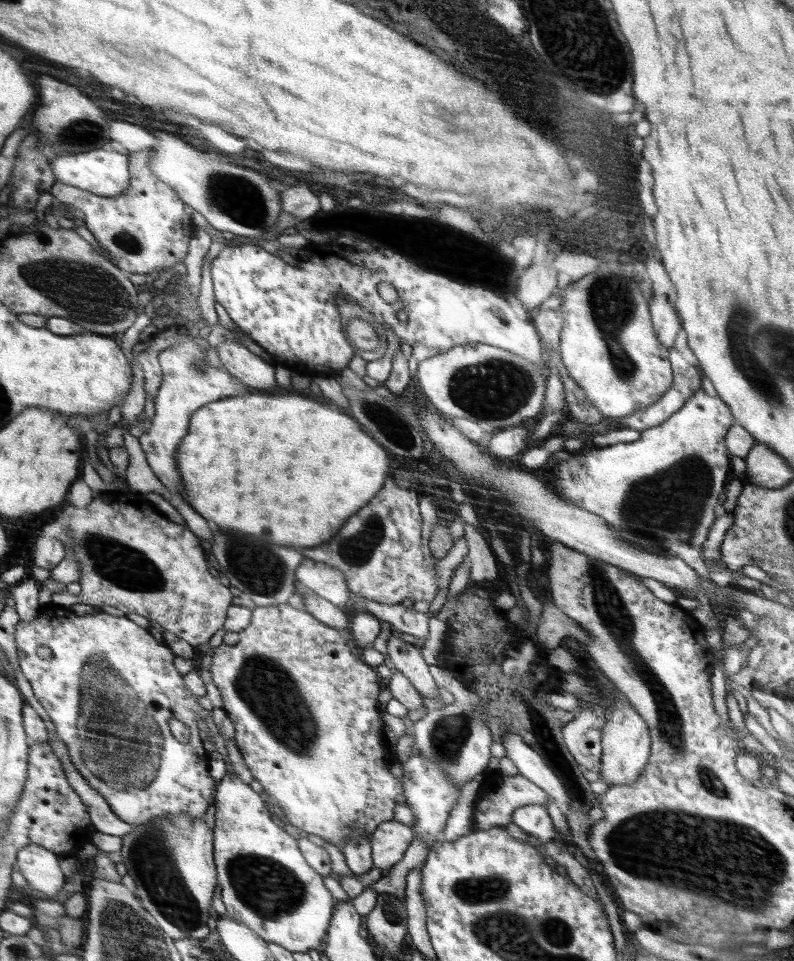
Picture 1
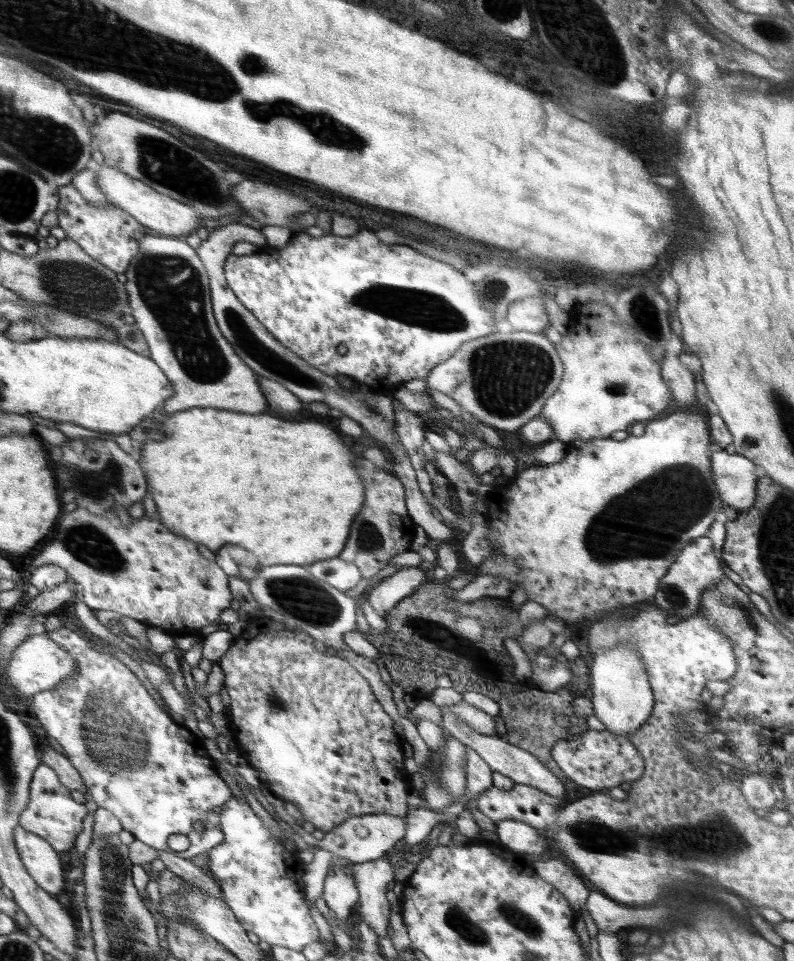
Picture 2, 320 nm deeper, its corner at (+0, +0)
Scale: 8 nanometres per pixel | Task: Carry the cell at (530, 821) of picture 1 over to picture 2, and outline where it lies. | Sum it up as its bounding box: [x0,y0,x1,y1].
[495,821,546,855]

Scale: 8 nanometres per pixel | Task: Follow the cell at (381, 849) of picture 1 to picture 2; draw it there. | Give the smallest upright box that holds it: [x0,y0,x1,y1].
[350,858,394,937]

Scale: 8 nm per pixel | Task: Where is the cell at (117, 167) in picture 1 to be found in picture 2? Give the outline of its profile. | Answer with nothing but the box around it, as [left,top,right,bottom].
[95,164,204,237]

